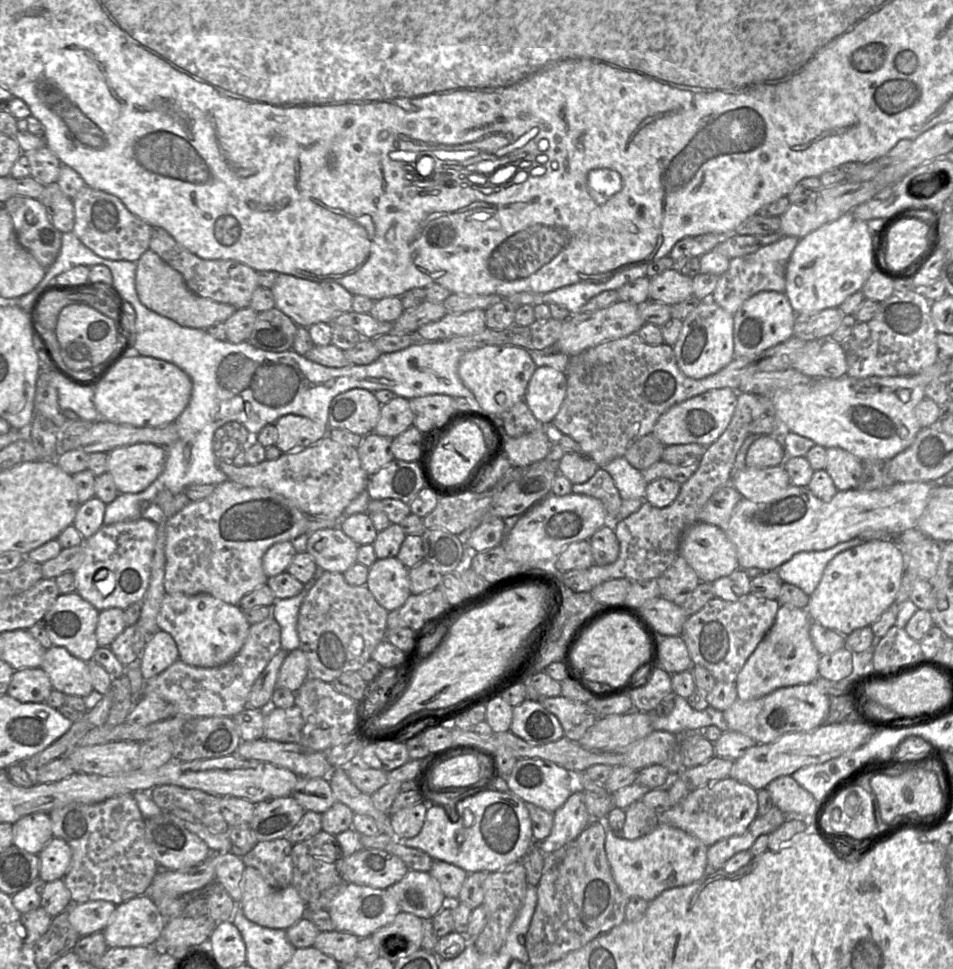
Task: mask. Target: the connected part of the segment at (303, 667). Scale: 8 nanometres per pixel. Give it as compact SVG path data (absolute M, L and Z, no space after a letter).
M301 648L288 652L278 674L276 687L296 693L309 677L308 661Z

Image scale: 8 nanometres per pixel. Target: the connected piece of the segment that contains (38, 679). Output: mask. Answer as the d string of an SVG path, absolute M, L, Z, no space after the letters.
M41 668L15 670L7 695L21 703L44 703L53 690L47 673Z

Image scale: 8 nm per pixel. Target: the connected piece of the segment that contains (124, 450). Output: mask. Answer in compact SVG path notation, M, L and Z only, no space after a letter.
M152 443L118 447L108 453L108 472L120 493L140 493L163 472L166 448Z

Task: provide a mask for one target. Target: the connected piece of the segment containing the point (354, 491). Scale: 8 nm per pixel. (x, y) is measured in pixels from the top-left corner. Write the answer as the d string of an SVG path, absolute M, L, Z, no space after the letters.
M329 435L317 443L275 460L257 465L235 466L218 457L218 467L228 480L245 487L265 487L291 500L307 516L342 518L346 507L364 490L370 477L362 468L357 448L342 444Z

